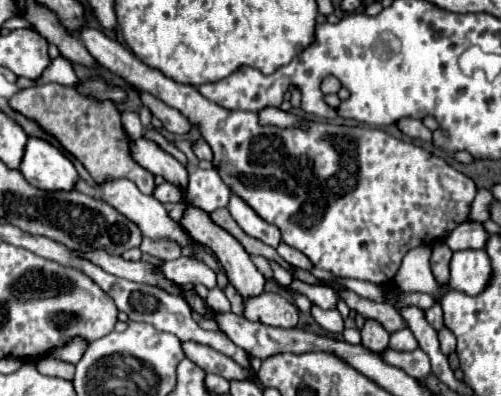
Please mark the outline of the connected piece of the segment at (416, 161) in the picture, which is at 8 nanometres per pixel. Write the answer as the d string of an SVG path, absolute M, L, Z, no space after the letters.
M86 26L80 32L80 40L92 58L110 72L188 116L188 120L200 128L204 140L210 144L214 152L214 166L230 190L246 200L258 216L278 226L282 240L306 254L316 268L330 270L336 276L390 286L408 250L422 246L428 236L430 242L440 240L448 236L452 228L468 220L468 210L476 196L474 182L424 148L398 140L384 130L364 126L348 128L330 122L316 122L312 124L312 132L300 132L300 128L264 128L256 124L254 112L226 110L206 100L196 88L178 84L162 72L148 68L118 40L108 38L100 30Z

